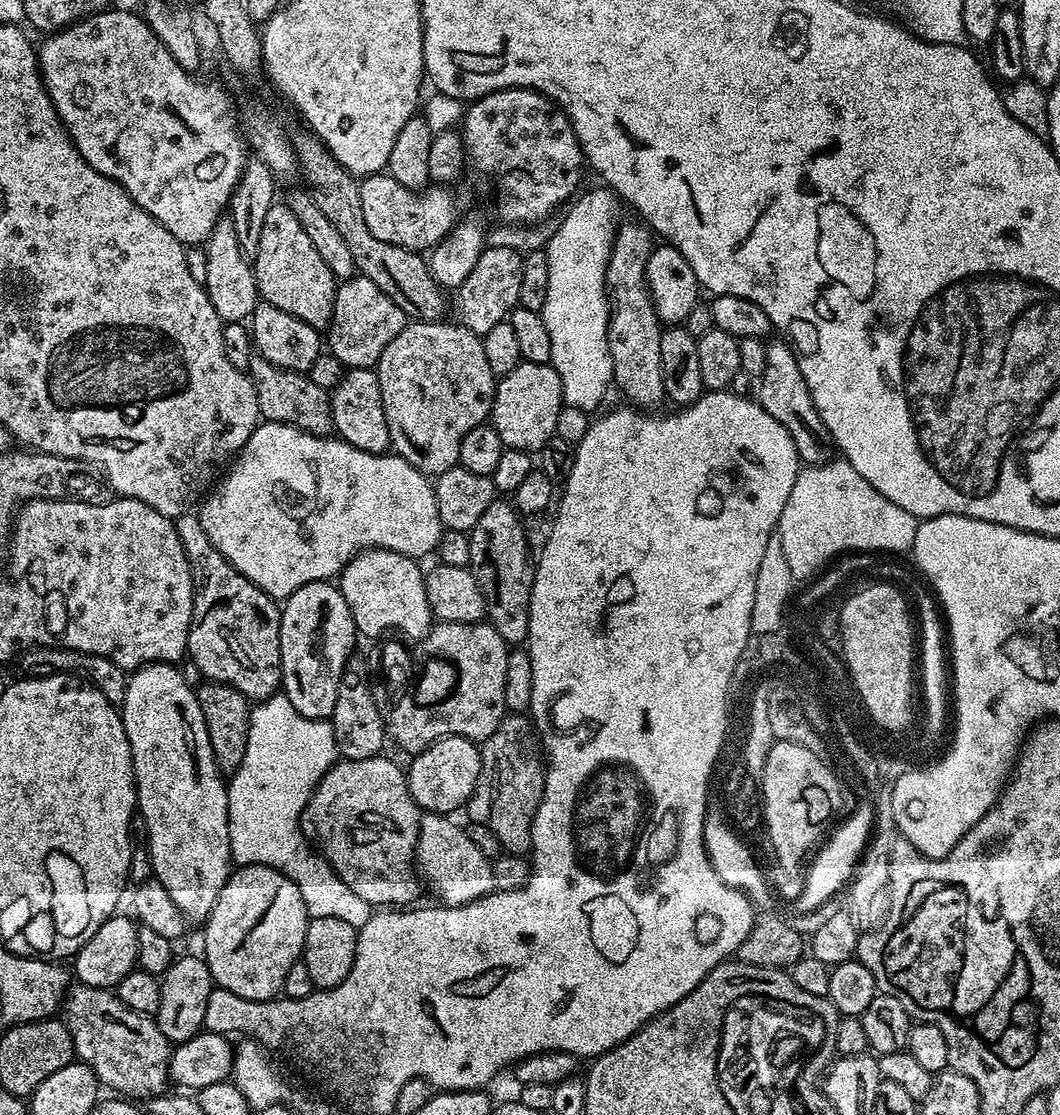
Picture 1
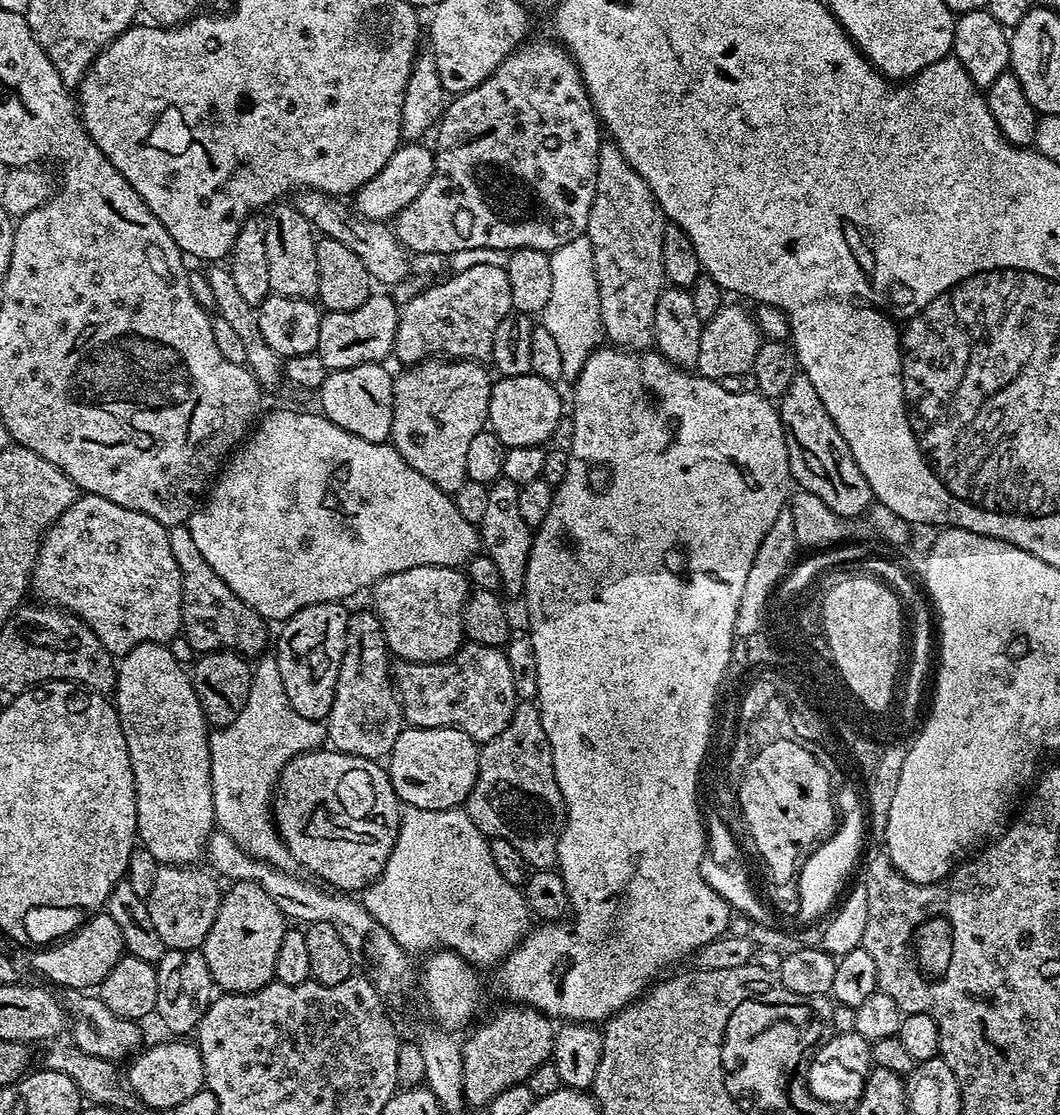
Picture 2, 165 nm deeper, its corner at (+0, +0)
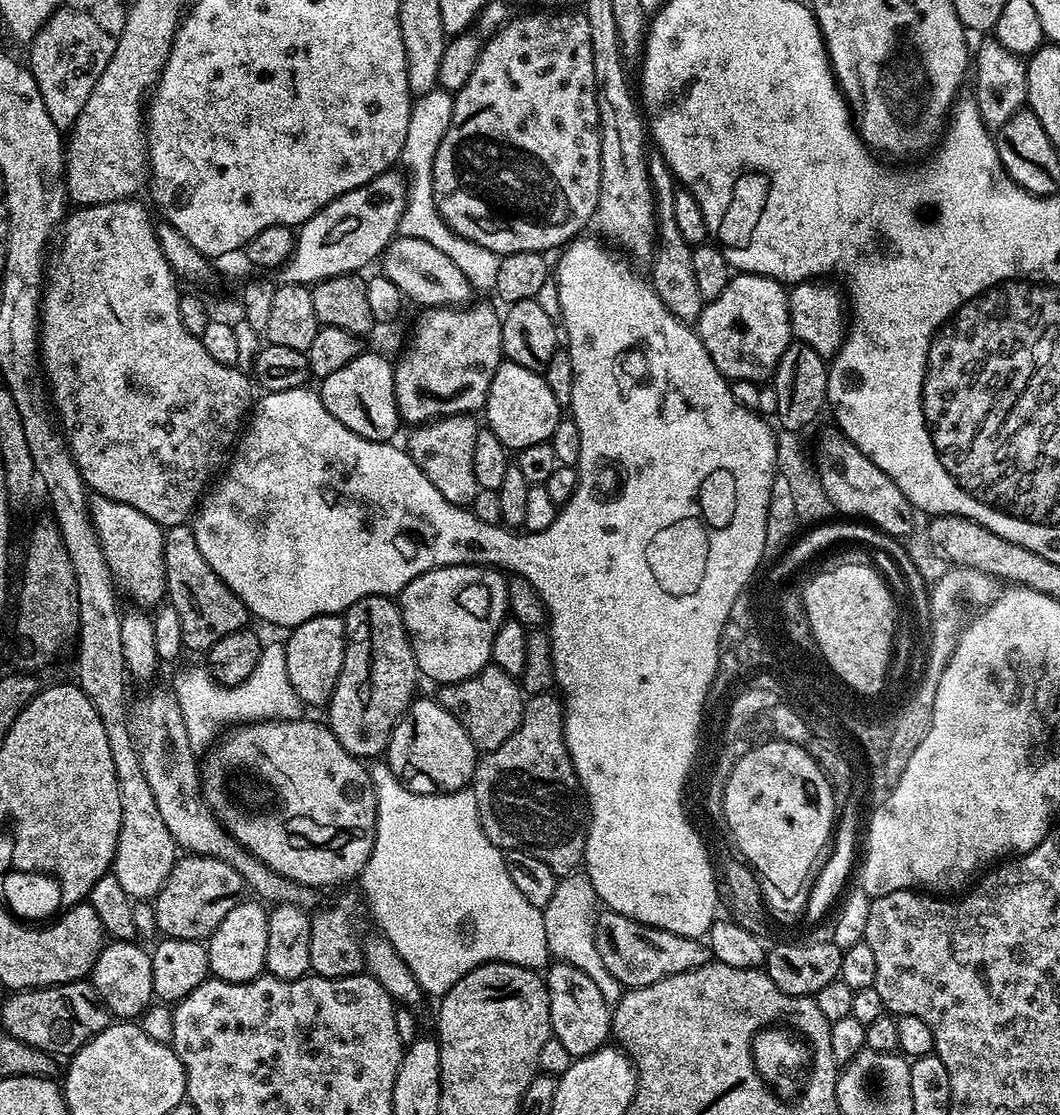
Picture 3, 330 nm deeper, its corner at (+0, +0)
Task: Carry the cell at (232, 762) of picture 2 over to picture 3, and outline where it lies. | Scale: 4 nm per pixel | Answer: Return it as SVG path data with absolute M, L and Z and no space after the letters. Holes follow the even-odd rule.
M280 642L265 643L260 649L258 666L254 666L250 678L235 684L232 688L217 684L211 672L204 666L182 669L173 678L172 684L178 710L182 710L186 738L192 751L197 754L207 753L229 726L239 726L258 720L299 720L306 712L306 705L298 698L294 686L290 686L290 674L286 674L284 644Z

